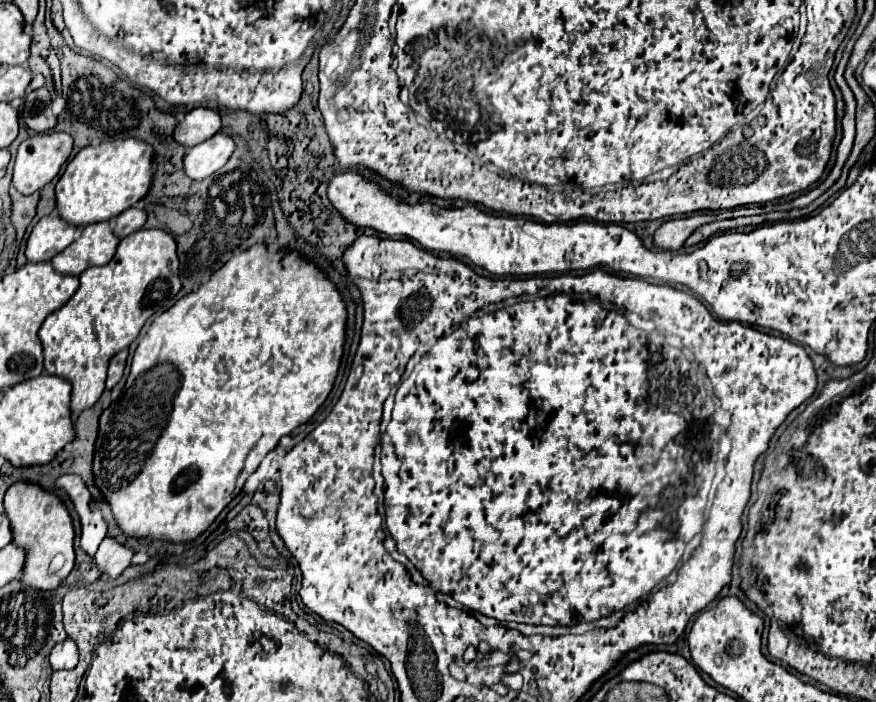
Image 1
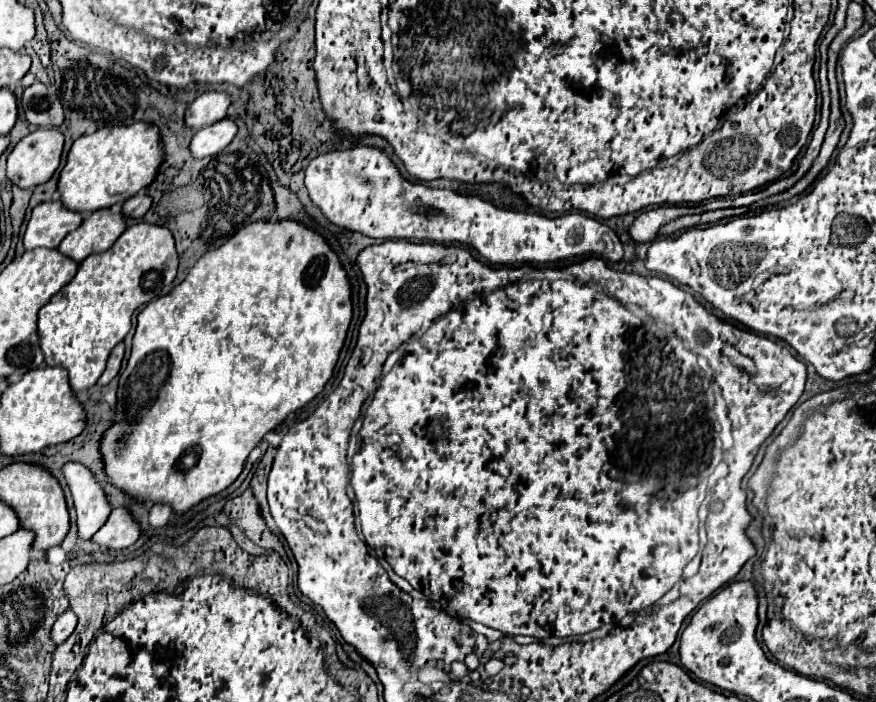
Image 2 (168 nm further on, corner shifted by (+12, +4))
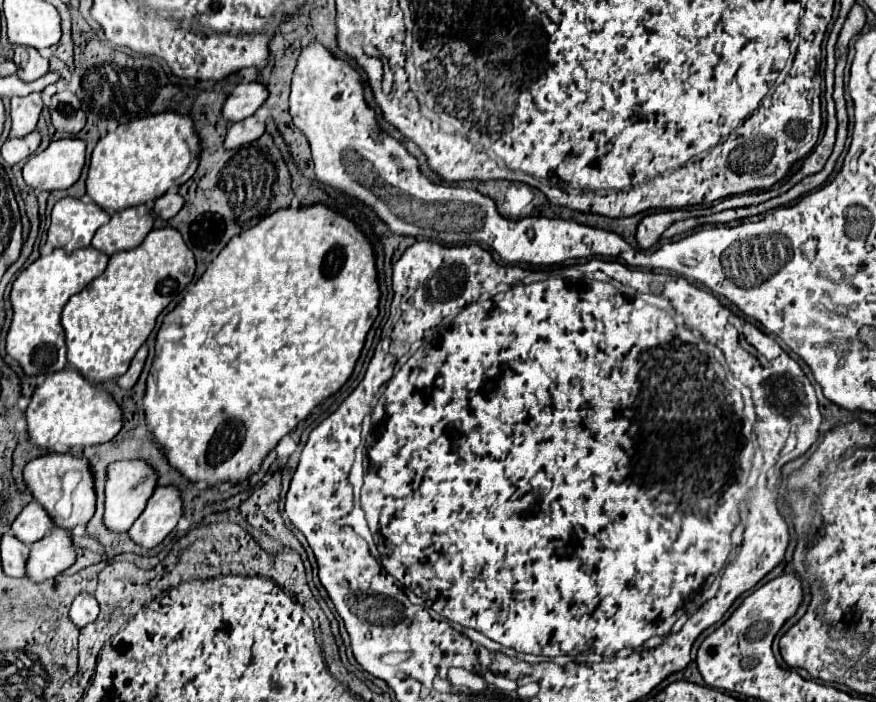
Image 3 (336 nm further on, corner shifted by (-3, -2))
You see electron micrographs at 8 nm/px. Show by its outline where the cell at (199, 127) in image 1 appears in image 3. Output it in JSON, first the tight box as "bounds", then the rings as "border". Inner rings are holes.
{"bounds":[223,82,269,122],"border":[[[247,82],[247,84],[237,84],[235,90],[229,94],[225,108],[223,108],[223,118],[227,122],[239,122],[255,114],[255,110],[269,98],[269,90],[263,82]]]}

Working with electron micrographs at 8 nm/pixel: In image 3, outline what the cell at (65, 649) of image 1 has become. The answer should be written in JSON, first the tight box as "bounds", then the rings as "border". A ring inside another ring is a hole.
{"bounds":[69,592,99,628],"border":[[[81,592],[81,594],[73,600],[71,612],[69,612],[69,616],[71,616],[71,620],[73,620],[73,624],[75,624],[77,628],[83,628],[83,626],[87,626],[89,622],[93,622],[93,620],[97,618],[97,614],[99,614],[97,600],[95,600],[93,594],[87,594],[87,592]]]}

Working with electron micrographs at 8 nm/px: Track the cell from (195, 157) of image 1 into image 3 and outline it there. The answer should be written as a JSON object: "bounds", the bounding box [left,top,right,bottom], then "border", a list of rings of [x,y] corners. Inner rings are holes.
{"bounds":[225,116,265,148],"border":[[[255,116],[245,118],[245,120],[241,120],[229,128],[227,138],[225,138],[225,148],[237,148],[243,144],[251,144],[257,138],[261,138],[263,132],[265,132],[263,122],[259,122]]]}

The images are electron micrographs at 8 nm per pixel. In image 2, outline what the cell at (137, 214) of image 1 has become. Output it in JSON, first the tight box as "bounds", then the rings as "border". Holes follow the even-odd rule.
{"bounds":[122,190,152,218],"border":[[[142,190],[142,192],[138,192],[136,196],[132,196],[130,200],[124,202],[124,206],[122,206],[122,214],[124,214],[126,218],[142,218],[142,216],[148,212],[150,204],[152,204],[150,196]]]}

